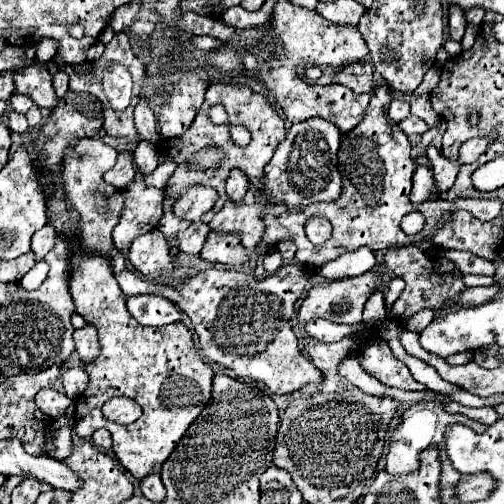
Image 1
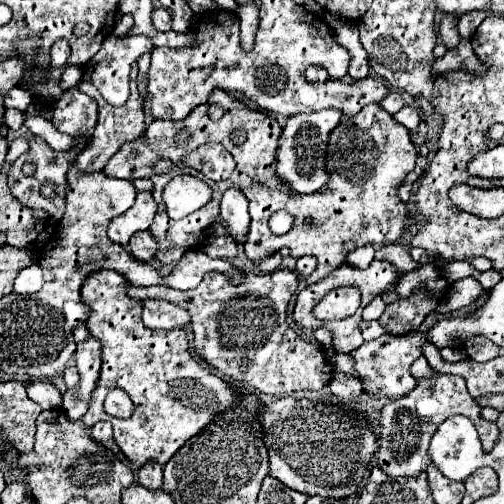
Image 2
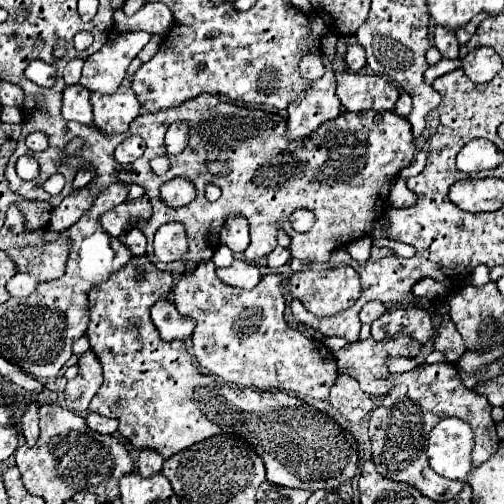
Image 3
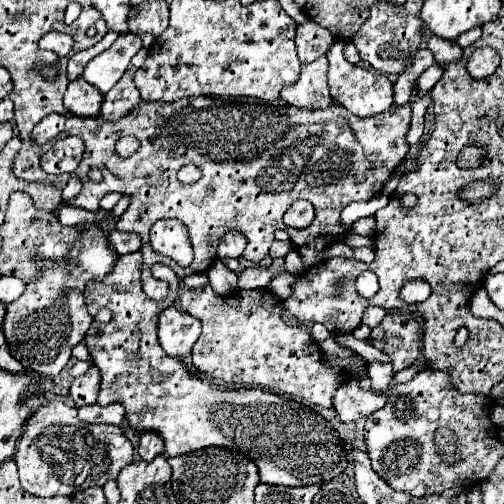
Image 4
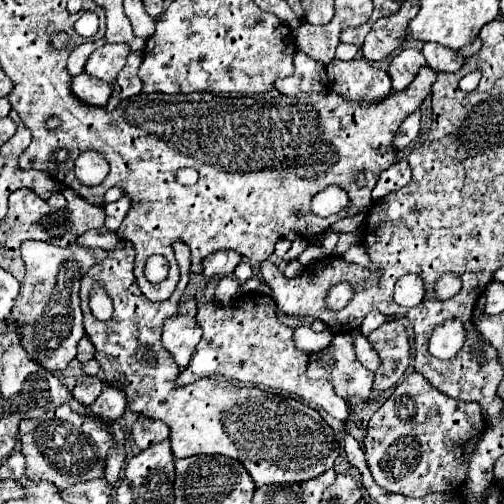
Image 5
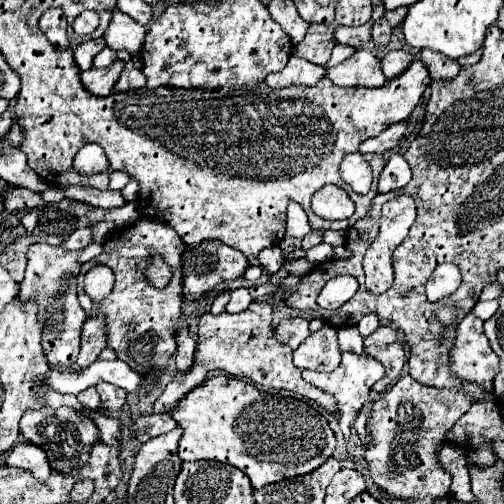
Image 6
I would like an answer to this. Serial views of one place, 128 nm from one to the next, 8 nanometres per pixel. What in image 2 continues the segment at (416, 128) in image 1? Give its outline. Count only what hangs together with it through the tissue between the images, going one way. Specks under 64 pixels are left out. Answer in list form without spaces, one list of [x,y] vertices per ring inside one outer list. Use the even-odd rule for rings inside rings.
[[[406,104],[400,112],[394,114],[394,118],[396,118],[400,124],[404,124],[408,130],[414,130],[414,128],[420,124],[420,114],[418,114],[418,110],[416,110],[412,104]]]

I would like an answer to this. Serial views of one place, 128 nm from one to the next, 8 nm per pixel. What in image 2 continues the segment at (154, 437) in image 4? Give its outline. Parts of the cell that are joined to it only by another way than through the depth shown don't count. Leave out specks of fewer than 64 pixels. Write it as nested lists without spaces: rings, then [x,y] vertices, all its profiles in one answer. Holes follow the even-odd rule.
[[[146,462],[138,470],[138,482],[146,488],[152,488],[152,490],[162,488],[162,466],[158,462]]]

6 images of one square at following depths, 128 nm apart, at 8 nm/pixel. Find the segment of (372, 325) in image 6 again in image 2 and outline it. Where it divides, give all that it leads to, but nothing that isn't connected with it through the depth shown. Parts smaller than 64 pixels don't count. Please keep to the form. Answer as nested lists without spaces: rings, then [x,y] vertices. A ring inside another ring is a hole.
[[[380,296],[374,298],[374,300],[364,308],[364,312],[362,312],[362,320],[378,320],[378,318],[382,316],[384,308],[386,308],[386,304],[382,302],[382,298],[380,298]]]

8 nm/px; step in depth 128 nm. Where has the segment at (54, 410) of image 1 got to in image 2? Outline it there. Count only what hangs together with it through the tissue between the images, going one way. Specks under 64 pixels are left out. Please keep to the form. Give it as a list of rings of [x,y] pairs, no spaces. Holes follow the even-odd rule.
[[[28,382],[28,396],[38,402],[42,406],[42,410],[52,410],[52,408],[60,408],[62,396],[58,392],[58,388],[50,382]]]

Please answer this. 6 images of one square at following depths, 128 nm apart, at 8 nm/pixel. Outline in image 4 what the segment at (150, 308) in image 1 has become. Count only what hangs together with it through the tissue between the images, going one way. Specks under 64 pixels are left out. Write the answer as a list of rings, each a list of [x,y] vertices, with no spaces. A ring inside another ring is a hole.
[[[166,308],[160,314],[160,322],[158,322],[160,346],[168,356],[184,360],[186,356],[190,356],[192,346],[200,338],[200,326],[202,326],[200,320],[196,320],[188,312]]]

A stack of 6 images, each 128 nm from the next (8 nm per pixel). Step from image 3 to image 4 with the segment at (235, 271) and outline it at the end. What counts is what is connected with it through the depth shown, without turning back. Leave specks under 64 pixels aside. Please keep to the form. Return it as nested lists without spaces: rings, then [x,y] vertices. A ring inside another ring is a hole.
[[[246,268],[240,276],[238,276],[238,286],[244,290],[250,288],[264,288],[268,286],[268,282],[274,278],[274,272],[268,268]]]

